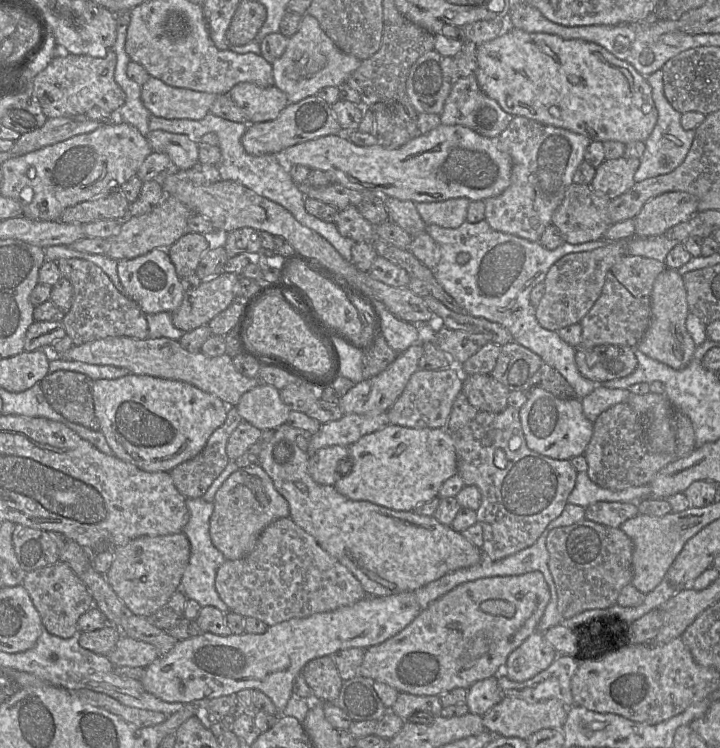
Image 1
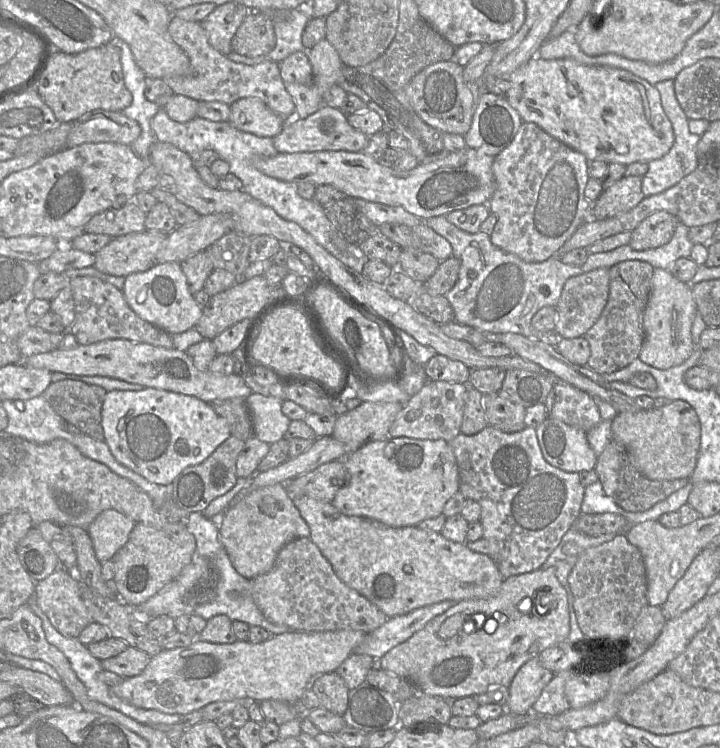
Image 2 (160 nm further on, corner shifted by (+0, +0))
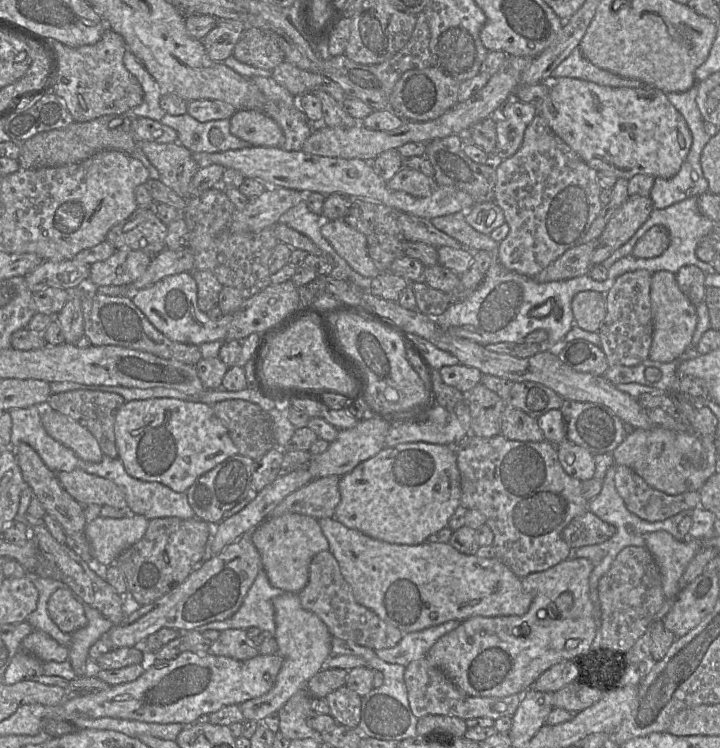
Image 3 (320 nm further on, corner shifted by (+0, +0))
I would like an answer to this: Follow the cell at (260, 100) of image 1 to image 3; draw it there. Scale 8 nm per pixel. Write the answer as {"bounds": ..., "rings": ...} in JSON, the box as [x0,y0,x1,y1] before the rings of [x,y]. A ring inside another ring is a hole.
{"bounds":[230,110,284,147],"rings":[[[236,110],[230,118],[232,135],[252,146],[282,147],[284,135],[278,124],[264,112]]]}

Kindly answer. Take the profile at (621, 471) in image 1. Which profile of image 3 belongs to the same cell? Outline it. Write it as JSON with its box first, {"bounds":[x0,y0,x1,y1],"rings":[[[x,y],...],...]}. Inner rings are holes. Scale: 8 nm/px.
{"bounds":[615,464,700,522],"rings":[[[616,464],[615,487],[627,509],[648,522],[658,522],[700,505],[698,491],[668,495],[648,485],[635,471]]]}

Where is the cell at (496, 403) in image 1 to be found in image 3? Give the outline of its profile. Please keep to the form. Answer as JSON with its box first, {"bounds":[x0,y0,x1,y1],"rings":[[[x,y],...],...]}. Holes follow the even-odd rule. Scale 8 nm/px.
{"bounds":[501,405,545,442],"rings":[[[510,405],[506,406],[501,415],[501,434],[509,440],[521,442],[545,440],[537,419]]]}

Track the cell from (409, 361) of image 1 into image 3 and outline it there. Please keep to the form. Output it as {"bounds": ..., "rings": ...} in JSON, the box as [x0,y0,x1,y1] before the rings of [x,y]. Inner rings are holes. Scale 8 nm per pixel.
{"bounds":[307,416,391,479],"rings":[[[368,416],[349,429],[339,429],[337,437],[330,442],[328,449],[318,455],[313,455],[308,463],[307,470],[310,472],[312,479],[338,476],[341,477],[351,472],[361,462],[375,456],[385,447],[385,438],[391,422]]]}

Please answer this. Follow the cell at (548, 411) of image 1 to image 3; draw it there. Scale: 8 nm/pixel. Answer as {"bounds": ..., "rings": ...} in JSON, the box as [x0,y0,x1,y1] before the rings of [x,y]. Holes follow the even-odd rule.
{"bounds":[556,439,594,481],"rings":[[[566,439],[556,445],[556,450],[559,461],[568,475],[580,481],[594,478],[594,455],[587,449]]]}

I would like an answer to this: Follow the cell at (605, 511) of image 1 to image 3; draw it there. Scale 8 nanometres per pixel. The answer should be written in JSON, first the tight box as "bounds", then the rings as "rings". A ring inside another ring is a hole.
{"bounds":[563,511,616,549],"rings":[[[586,511],[573,519],[563,531],[563,538],[572,549],[600,544],[611,538],[616,528]]]}

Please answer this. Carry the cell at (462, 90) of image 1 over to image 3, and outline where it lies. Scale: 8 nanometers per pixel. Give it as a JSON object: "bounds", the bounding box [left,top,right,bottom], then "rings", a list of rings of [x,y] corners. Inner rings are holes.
{"bounds":[492,99,538,161],"rings":[[[509,99],[494,115],[497,145],[492,161],[507,159],[520,148],[524,132],[538,114],[532,103]]]}

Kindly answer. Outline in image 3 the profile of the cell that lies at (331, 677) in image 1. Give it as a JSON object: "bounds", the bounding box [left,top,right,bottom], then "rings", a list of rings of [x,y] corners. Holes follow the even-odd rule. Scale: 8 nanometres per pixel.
{"bounds":[325,685,361,729],"rings":[[[346,685],[325,697],[330,715],[338,724],[357,729],[361,716],[361,697]]]}

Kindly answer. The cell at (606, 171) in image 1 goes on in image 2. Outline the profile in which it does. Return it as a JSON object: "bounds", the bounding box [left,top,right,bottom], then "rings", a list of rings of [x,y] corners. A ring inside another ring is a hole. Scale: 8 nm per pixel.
{"bounds":[593,175,644,220],"rings":[[[625,175],[604,189],[593,203],[593,218],[604,220],[628,212],[637,206],[644,197],[642,177]]]}

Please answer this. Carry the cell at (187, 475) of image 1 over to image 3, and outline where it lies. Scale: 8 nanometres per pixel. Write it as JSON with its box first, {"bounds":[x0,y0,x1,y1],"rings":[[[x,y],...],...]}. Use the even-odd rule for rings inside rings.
{"bounds":[185,453,254,525],"rings":[[[238,453],[197,478],[185,492],[195,517],[211,525],[217,525],[223,521],[225,512],[233,509],[248,497],[254,462],[253,459]]]}

